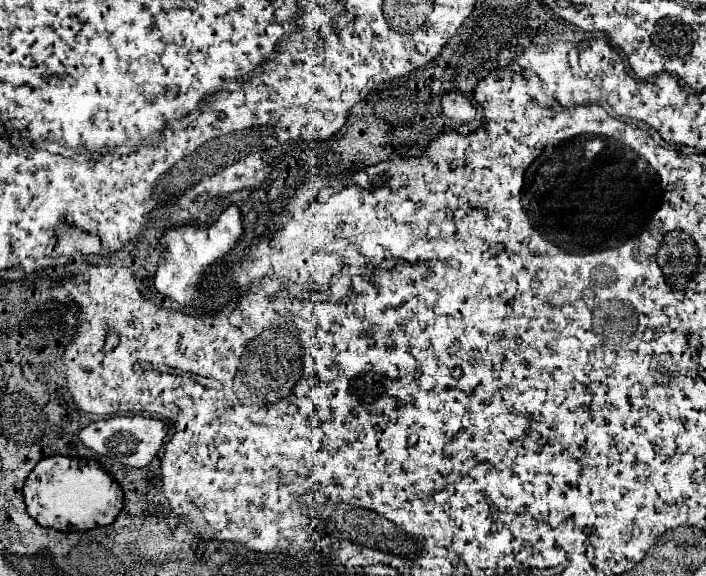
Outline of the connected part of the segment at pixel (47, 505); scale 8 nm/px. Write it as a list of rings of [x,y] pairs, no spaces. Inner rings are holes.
[[[51,455],[37,463],[23,485],[27,513],[43,527],[59,531],[87,531],[115,521],[123,509],[123,489],[95,459]]]

